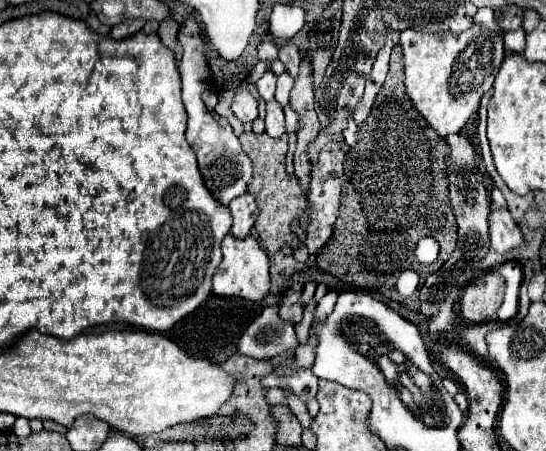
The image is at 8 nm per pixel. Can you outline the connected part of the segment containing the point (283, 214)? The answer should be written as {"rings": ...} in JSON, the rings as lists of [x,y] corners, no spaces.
{"rings":[[[244,132],[240,136],[240,144],[246,150],[246,154],[252,160],[254,166],[254,178],[248,186],[248,192],[256,198],[258,204],[258,218],[254,228],[258,230],[258,236],[264,244],[264,248],[268,252],[278,252],[282,244],[292,246],[294,250],[298,250],[302,246],[302,242],[298,240],[298,236],[290,230],[292,222],[296,218],[300,218],[302,210],[304,210],[304,192],[302,186],[298,184],[296,176],[290,176],[286,172],[286,134],[282,138],[270,138],[266,132],[264,134],[254,134],[254,132]]]}

